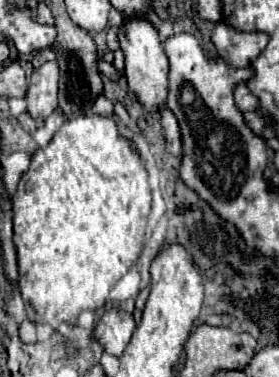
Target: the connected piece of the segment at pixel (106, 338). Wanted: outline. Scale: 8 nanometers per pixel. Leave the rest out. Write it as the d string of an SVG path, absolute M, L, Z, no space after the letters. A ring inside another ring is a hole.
M111 308L97 322L93 338L101 344L103 352L111 356L121 356L131 340L133 330L135 330L133 316L121 308Z

